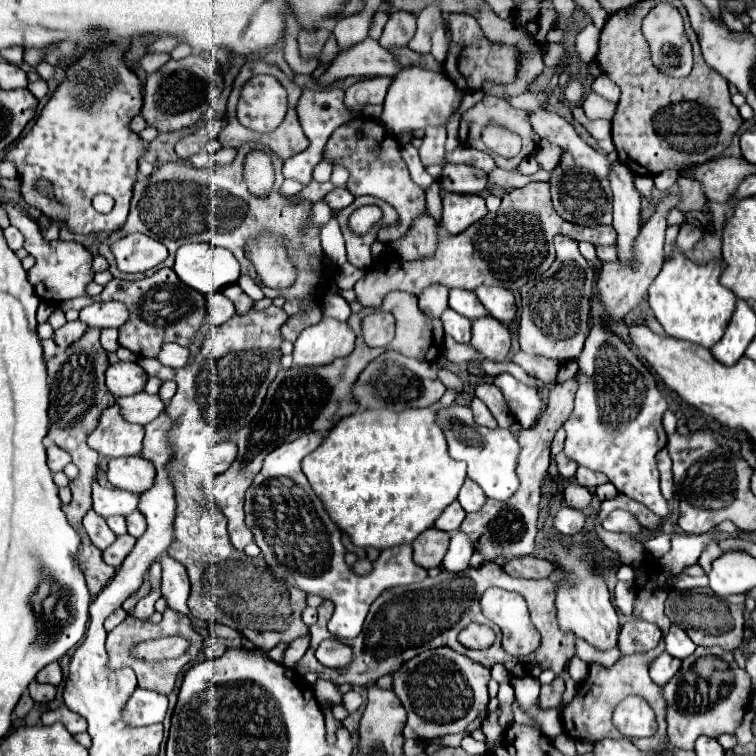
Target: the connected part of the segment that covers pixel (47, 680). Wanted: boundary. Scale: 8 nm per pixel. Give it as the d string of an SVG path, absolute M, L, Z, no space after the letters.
M59 662L47 664L47 668L43 668L43 670L37 674L37 682L41 682L41 684L53 684L53 686L59 686L61 678L63 678L63 674L61 674Z

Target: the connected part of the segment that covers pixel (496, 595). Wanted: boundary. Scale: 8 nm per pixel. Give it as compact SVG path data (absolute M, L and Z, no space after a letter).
M489 588L483 592L479 604L481 612L501 628L502 647L507 653L527 656L539 648L541 636L529 620L523 596L501 588Z

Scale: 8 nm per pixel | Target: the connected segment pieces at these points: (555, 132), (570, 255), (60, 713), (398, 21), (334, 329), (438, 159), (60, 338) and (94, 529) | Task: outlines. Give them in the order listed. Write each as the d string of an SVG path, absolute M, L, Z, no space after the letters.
M537 110L529 112L529 120L533 124L533 130L563 148L561 164L553 170L551 176L551 198L555 210L573 224L585 224L585 226L597 226L597 224L611 224L611 188L609 188L609 166L617 158L615 152L601 154L593 150L589 144L585 144L575 128L563 120L559 114L549 110Z
M567 236L555 238L557 260L537 284L521 288L521 322L519 344L527 354L547 356L559 362L573 360L581 354L589 334L589 300L593 296L593 266L579 254L577 242Z
M61 706L57 710L49 710L41 716L41 722L43 724L55 724L55 722L61 722L71 734L77 734L77 732L85 732L87 730L87 722L83 720L83 716L71 712L67 706Z
M397 10L389 16L383 36L379 38L379 44L383 48L389 46L407 46L409 40L415 36L415 14L413 12L405 12L405 10Z
M325 316L319 324L309 326L307 330L301 332L301 336L295 342L293 360L297 366L323 366L323 364L331 364L331 360L335 358L349 356L353 348L355 348L355 334L347 326L347 322L339 322Z
M425 128L419 156L421 156L423 166L445 164L445 130L443 128Z
M79 320L67 322L67 324L61 326L59 330L55 330L53 340L55 340L55 344L57 344L59 348L69 348L75 340L79 340L79 336L83 336L85 330L87 330L87 328L85 328Z
M93 510L87 512L87 516L83 518L83 526L91 538L91 542L99 548L99 550L105 550L109 548L113 542L115 542L115 534L111 532L111 528L105 524L105 518L97 516Z

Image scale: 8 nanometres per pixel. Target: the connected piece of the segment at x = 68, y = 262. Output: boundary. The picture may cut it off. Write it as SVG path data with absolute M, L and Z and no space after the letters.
M3 206L7 210L7 216L11 220L13 226L17 226L23 236L25 236L25 250L37 260L35 266L27 272L27 278L31 282L31 286L35 288L35 294L43 300L43 302L61 302L61 300L71 300L77 296L85 294L85 286L93 280L93 256L77 242L63 242L63 240L53 240L53 242L45 242L41 238L41 230L39 226L27 216L23 214L19 208L13 206Z

